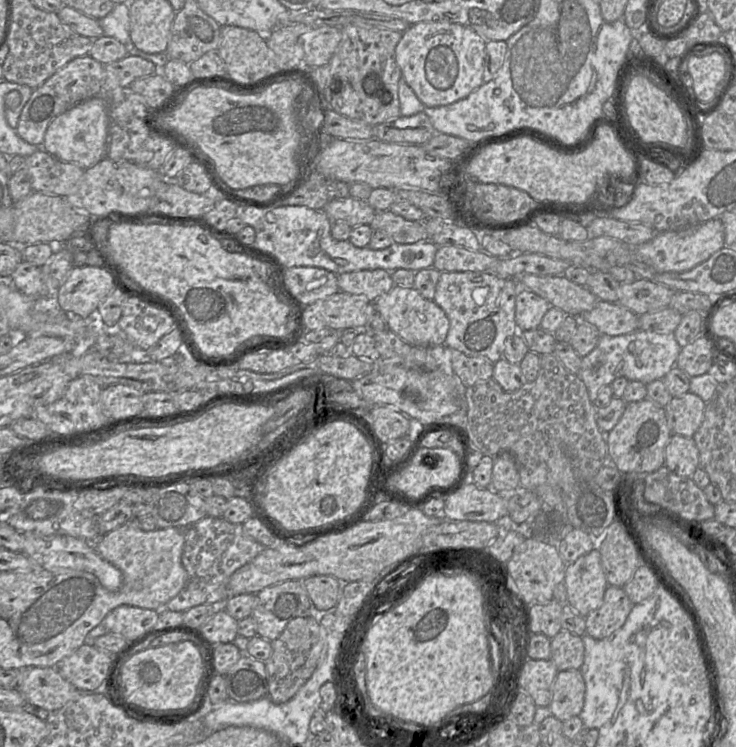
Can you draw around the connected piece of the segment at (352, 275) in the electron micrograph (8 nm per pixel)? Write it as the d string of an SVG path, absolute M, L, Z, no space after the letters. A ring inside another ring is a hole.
M383 269L344 273L337 280L340 291L365 296L371 302L394 287L391 272Z

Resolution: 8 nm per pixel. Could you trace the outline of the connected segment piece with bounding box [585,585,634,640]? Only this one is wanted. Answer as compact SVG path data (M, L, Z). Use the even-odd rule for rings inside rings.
M608 585L601 605L586 617L586 634L604 639L625 623L634 604L622 587Z

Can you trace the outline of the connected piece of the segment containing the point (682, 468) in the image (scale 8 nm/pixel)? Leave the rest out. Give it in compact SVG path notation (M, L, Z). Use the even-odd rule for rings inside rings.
M671 436L665 448L665 466L679 476L692 477L699 467L699 451L693 437Z

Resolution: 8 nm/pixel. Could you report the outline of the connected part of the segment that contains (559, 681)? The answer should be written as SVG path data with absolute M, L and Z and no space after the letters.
M579 669L559 671L552 685L551 713L561 722L579 716L584 706L586 685Z

